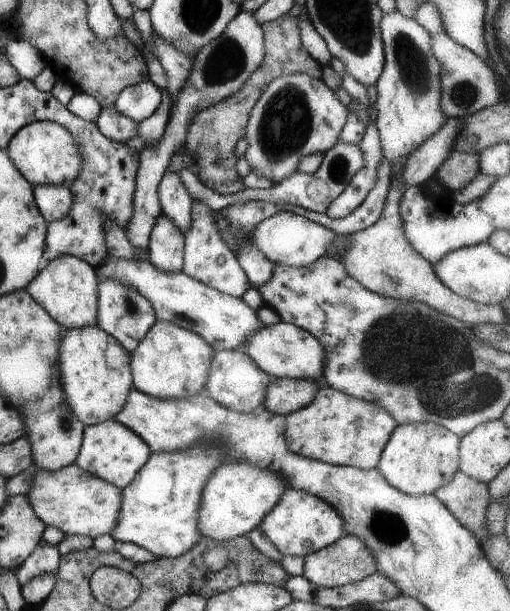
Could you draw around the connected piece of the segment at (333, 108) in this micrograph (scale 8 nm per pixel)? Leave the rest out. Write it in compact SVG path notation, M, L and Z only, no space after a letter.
M307 73L277 77L263 91L245 125L244 138L249 147L244 159L249 171L261 173L273 184L285 180L298 171L298 162L303 157L324 153L339 142L349 111L322 79L313 79Z

